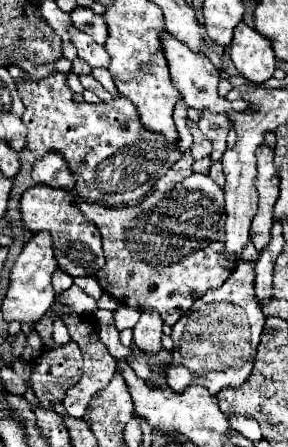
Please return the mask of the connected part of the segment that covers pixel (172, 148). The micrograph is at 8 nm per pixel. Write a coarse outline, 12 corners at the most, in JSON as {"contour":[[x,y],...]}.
{"contour":[[62,72],[20,84],[36,158],[76,194],[140,204],[178,160],[118,96],[76,104]]}

